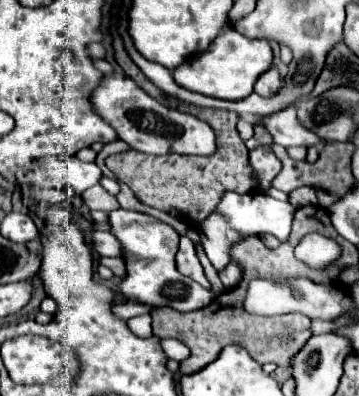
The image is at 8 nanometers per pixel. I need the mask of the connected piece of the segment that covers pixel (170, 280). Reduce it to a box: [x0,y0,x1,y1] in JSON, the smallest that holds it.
[108,208,214,312]

